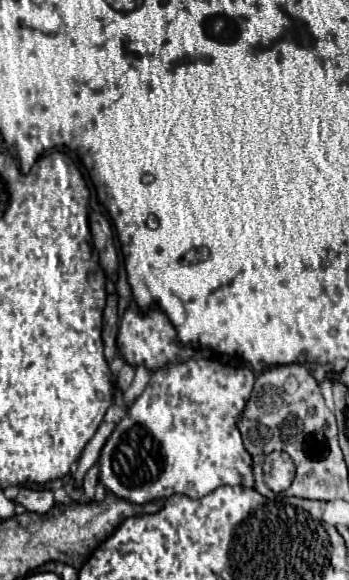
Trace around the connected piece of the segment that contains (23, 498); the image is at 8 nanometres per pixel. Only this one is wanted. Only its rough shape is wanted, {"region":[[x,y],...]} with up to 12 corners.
{"region":[[50,489],[18,491],[16,503],[26,511],[46,513],[56,505]]}

